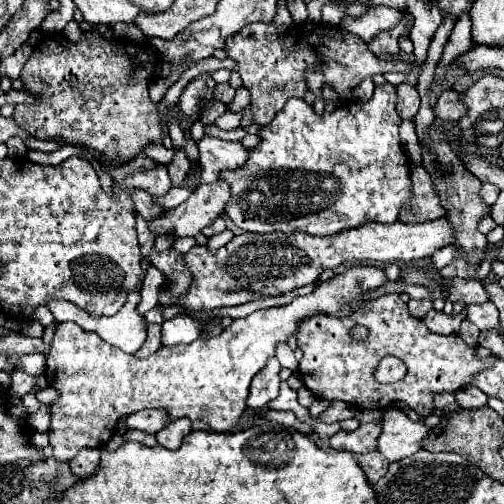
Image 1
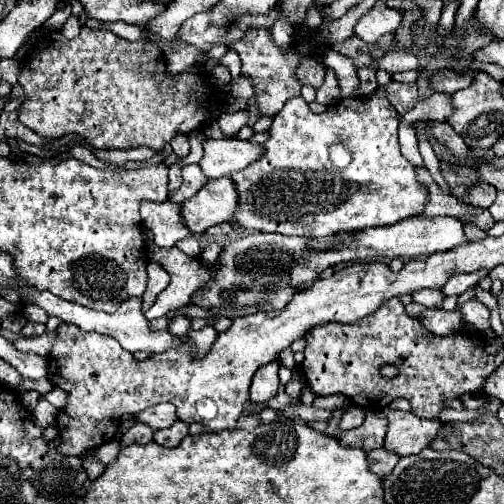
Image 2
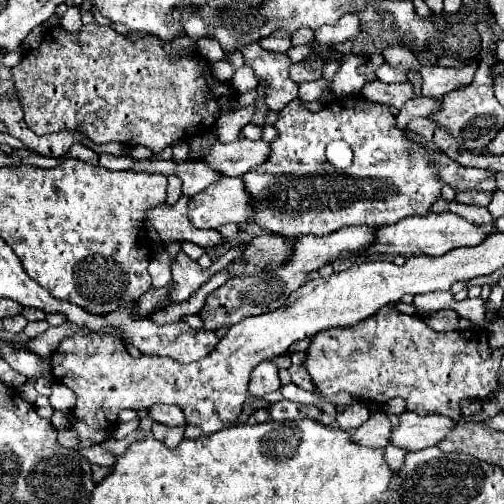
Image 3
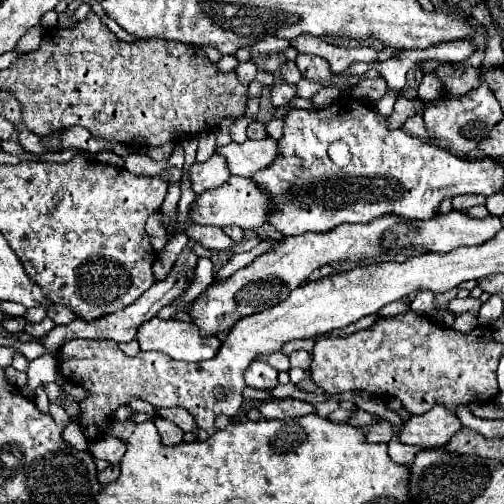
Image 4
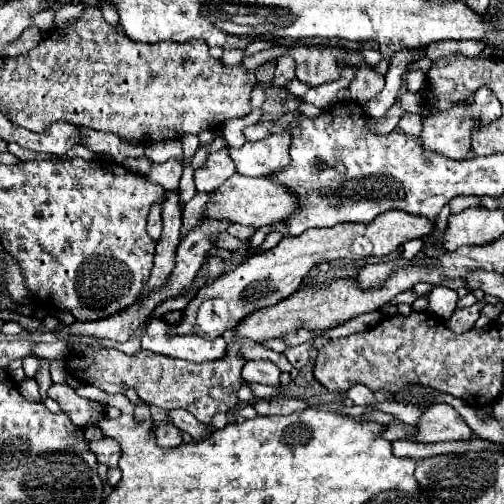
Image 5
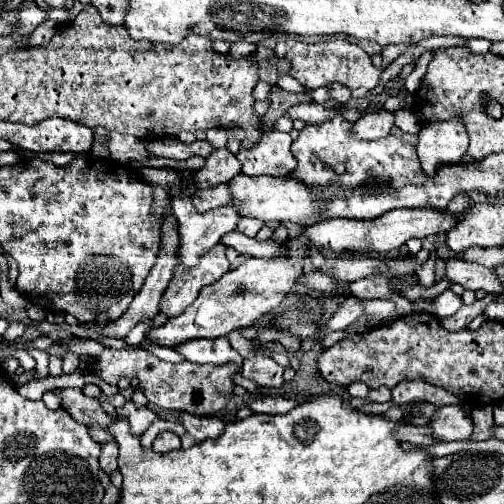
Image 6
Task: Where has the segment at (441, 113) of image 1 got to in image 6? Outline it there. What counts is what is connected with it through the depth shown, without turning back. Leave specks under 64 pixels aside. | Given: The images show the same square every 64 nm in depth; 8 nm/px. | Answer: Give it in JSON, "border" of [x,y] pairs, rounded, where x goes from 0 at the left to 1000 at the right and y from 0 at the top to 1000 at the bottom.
{"border":[[[770,218],[742,222],[742,226],[730,222],[702,246],[698,262],[718,278],[750,278],[770,270],[778,250],[782,250],[782,222],[770,222]]]}

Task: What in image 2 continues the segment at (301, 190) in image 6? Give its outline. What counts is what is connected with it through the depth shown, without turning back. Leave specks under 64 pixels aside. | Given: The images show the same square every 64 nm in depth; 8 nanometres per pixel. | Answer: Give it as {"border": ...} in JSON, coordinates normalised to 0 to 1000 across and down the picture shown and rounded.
{"border":[[[456,353],[417,357],[361,413],[361,437],[377,460],[409,460],[413,452],[452,440],[468,417],[468,369]]]}

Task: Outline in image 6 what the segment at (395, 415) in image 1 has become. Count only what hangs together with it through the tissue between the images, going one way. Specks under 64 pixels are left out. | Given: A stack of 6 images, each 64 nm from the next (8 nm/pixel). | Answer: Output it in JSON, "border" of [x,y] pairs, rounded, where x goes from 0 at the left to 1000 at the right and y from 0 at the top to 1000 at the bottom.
{"border":[[[873,806],[853,829],[853,849],[865,873],[929,873],[937,861],[937,829],[913,806]]]}

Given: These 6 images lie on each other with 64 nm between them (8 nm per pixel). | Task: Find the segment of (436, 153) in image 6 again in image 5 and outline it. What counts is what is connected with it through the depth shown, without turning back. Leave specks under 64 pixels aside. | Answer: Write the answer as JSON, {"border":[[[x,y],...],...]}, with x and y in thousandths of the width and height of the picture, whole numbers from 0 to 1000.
{"border":[[[956,175],[948,179],[933,198],[925,202],[913,202],[909,210],[893,214],[893,218],[857,218],[857,222],[845,222],[841,226],[841,258],[837,258],[837,286],[841,286],[841,298],[849,306],[857,302],[873,302],[889,313],[901,313],[901,317],[913,317],[909,313],[909,302],[933,302],[933,278],[937,278],[937,262],[948,254],[948,246],[968,246],[976,238],[984,238],[988,230],[996,226],[996,214],[992,214],[992,202],[984,198],[984,190]]]}

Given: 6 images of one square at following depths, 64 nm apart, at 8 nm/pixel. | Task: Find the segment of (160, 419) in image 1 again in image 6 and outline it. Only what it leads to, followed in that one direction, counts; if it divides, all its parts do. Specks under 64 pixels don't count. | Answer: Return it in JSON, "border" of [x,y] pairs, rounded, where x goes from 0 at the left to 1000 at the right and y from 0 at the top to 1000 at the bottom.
{"border":[[[357,817],[353,833],[369,849],[369,857],[389,869],[389,877],[401,877],[409,869],[433,869],[444,857],[444,837],[425,829],[425,825],[393,829],[393,825],[381,825],[373,817]]]}

